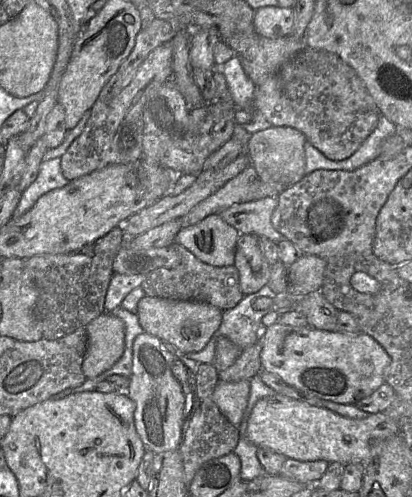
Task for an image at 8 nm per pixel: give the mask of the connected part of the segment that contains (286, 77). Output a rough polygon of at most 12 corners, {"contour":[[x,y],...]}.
{"contour":[[305,47],[252,109],[331,160],[381,111],[338,55]]}

